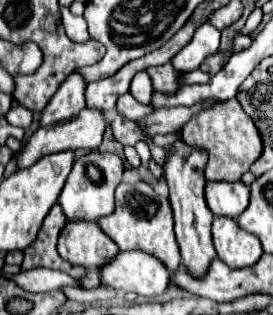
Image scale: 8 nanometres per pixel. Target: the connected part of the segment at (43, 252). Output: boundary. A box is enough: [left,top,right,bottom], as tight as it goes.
[22,205,87,277]

